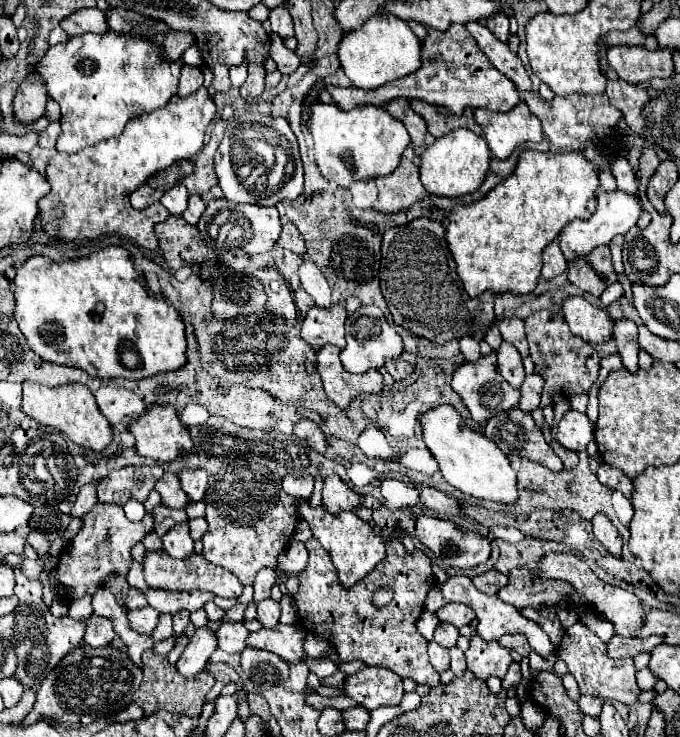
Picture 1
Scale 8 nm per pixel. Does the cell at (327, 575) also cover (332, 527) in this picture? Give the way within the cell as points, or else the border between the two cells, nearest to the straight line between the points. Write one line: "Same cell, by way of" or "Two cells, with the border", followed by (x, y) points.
Two cells, with the border (313, 538), (316, 538), (319, 544), (330, 553), (330, 557), (338, 570), (340, 583), (352, 586), (361, 581), (367, 574)

